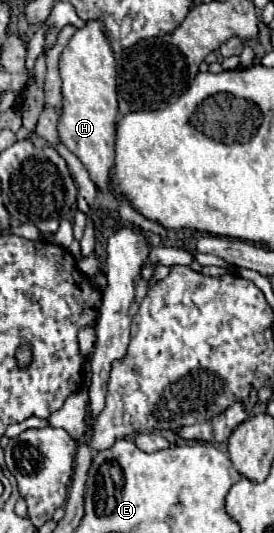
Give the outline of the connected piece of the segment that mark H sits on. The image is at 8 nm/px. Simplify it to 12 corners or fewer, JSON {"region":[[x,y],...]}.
{"region":[[86,22],[60,60],[60,142],[104,190],[114,164],[116,62]]}

